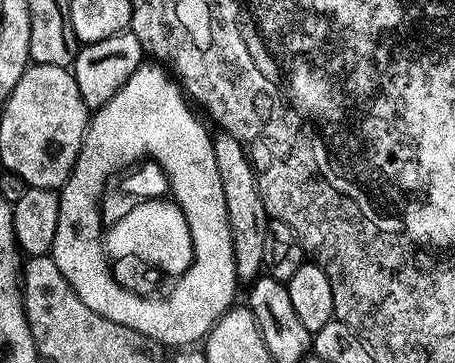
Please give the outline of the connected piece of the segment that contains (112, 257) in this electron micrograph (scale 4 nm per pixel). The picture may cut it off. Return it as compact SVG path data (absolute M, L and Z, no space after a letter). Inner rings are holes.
M145 62L131 74L131 78L119 89L107 103L92 113L89 128L85 131L85 140L81 143L81 149L77 155L75 166L67 178L67 182L61 185L59 195L59 222L55 228L55 242L51 249L51 255L55 266L67 278L70 289L95 314L103 314L103 318L111 318L111 322L119 322L119 326L127 326L139 334L143 334L150 340L156 340L162 346L169 344L181 344L177 346L193 346L196 342L204 341L205 337L217 323L217 319L228 312L234 303L233 295L237 292L239 281L237 279L237 267L233 250L235 247L234 225L227 218L227 202L224 201L223 187L219 178L218 167L215 164L215 150L211 132L197 121L195 113L189 109L190 101L183 95L178 81L160 63ZM103 180L121 180L121 184L127 184L129 192L137 192L139 196L147 196L147 204L143 206L123 206L125 210L95 210L95 198L99 194L99 188ZM137 210L137 236L145 236L145 258L143 258L143 274L145 278L137 278L133 282L121 282L119 278L119 264L127 266L127 276L131 272L131 242L113 242L107 246L103 260L99 254L99 242L97 242L97 214L133 214ZM173 216L181 216L189 234L191 244L191 256L195 256L197 262L207 262L203 266L197 266L199 272L191 272L187 278L183 272L169 272L159 262L153 260L153 248L165 248L165 222L173 226ZM153 284L161 290L167 290L175 298L189 296L191 302L187 306L193 306L193 310L199 312L181 312L179 300L175 302L159 302L151 306L151 294Z

